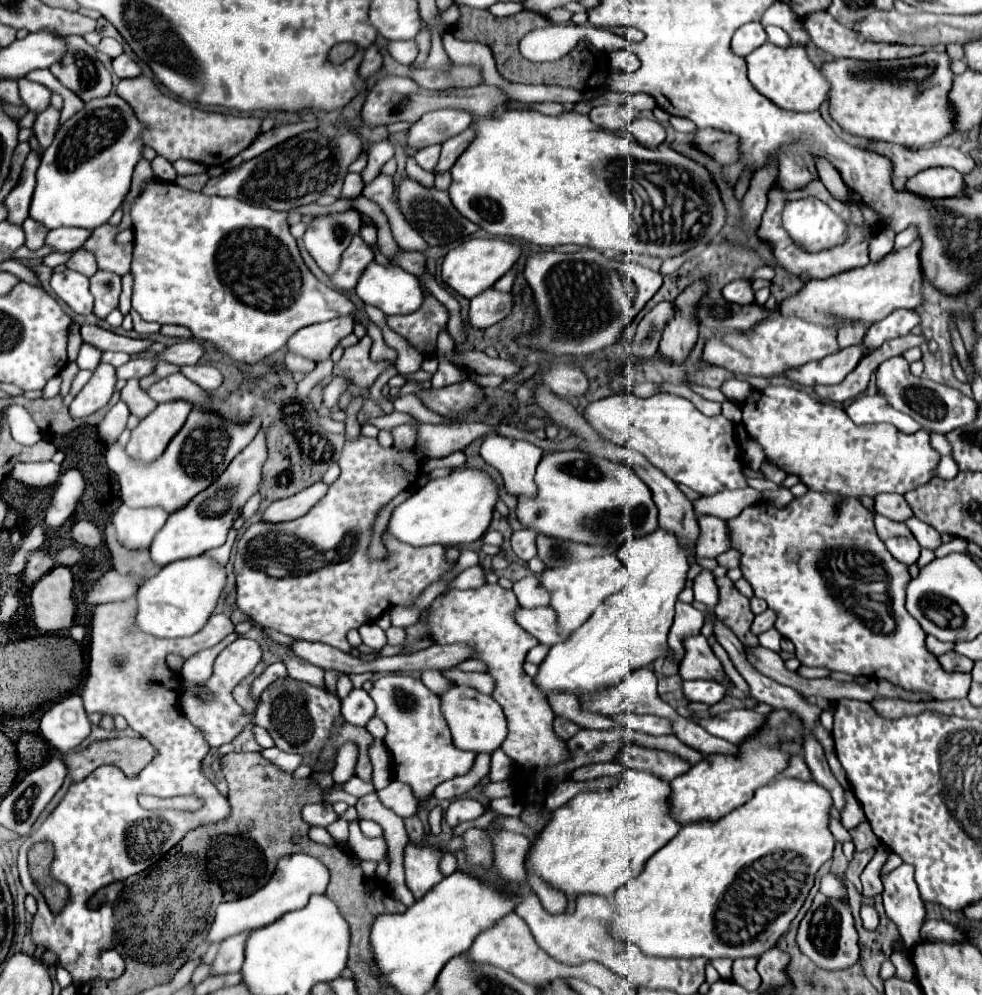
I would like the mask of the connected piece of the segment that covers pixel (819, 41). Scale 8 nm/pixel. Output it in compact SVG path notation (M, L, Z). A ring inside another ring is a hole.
M812 12L810 16L806 16L804 26L812 38L812 42L822 48L824 52L832 54L834 58L852 58L852 60L898 60L898 58L912 58L912 56L920 56L922 52L934 50L934 52L944 52L944 46L934 46L934 48L922 48L922 46L900 46L900 44L872 44L872 42L864 42L860 44L856 40L856 34L852 30L848 30L846 26L838 24L828 12Z

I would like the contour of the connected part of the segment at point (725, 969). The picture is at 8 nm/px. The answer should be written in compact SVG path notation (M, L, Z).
M714 958L714 960L710 960L710 964L718 970L718 974L722 978L728 978L732 972L732 958Z

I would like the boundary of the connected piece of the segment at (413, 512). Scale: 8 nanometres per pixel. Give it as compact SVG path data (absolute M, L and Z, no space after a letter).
M456 468L444 478L434 478L402 502L390 518L388 532L410 546L458 546L478 540L490 526L498 502L498 484L480 468Z

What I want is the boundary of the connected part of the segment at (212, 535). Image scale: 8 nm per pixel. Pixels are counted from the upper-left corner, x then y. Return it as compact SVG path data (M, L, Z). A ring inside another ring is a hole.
M260 430L256 438L242 450L242 454L238 454L230 462L226 472L222 472L222 476L218 476L218 480L210 484L210 488L194 496L194 500L190 500L186 508L180 508L178 512L170 514L168 522L160 528L160 532L154 536L150 544L152 560L160 566L166 566L170 562L200 556L206 550L222 546L226 542L228 530L232 528L234 520L240 516L244 504L248 502L250 496L258 492L258 486L262 480L262 464L266 462L266 456L268 456L266 436L264 436L264 430Z

